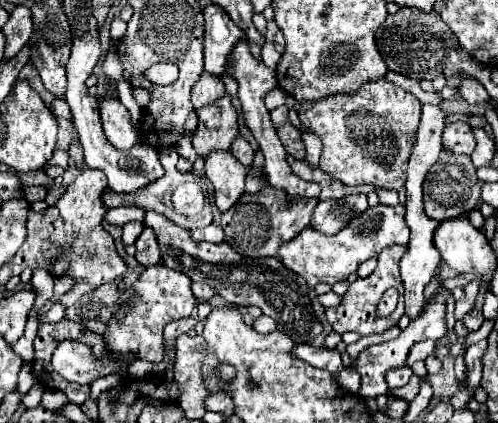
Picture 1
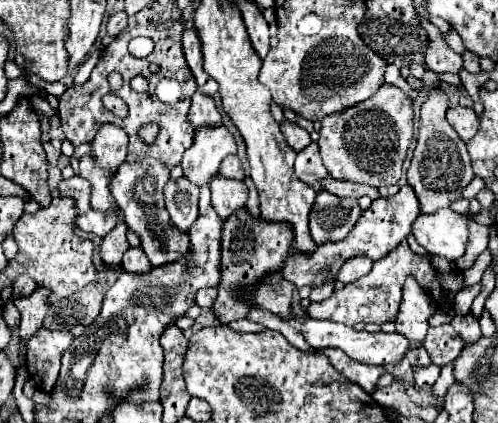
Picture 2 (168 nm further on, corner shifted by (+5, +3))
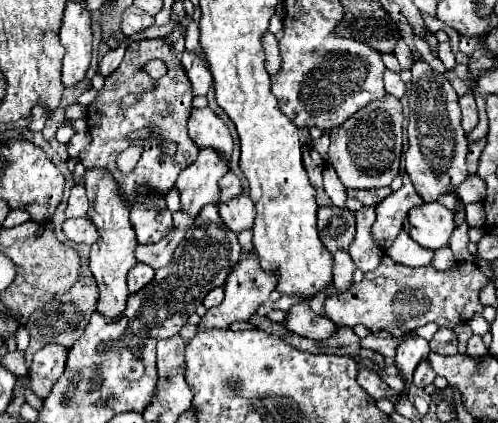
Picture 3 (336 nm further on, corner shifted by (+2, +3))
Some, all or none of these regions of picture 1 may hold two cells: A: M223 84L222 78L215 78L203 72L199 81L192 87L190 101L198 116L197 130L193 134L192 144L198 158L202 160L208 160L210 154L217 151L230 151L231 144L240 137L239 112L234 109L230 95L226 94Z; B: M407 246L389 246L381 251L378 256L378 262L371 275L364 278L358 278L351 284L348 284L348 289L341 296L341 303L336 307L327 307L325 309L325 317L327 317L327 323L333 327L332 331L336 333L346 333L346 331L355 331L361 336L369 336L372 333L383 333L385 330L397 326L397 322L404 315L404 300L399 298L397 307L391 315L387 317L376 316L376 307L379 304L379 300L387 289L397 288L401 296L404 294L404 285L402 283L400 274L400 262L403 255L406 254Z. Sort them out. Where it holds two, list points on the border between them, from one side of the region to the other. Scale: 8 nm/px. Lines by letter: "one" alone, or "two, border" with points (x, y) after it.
A: two, border (225, 93), (210, 105), (196, 110)
B: one

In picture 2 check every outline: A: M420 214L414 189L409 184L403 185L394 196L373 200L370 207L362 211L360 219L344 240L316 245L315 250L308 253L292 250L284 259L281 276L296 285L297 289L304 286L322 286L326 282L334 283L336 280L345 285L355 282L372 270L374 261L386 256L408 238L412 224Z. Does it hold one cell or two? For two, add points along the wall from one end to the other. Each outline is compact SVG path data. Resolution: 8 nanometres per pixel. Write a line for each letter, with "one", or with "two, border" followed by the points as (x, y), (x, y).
A: two, border (373, 261), (367, 256), (354, 256), (339, 269), (336, 276), (337, 279)

